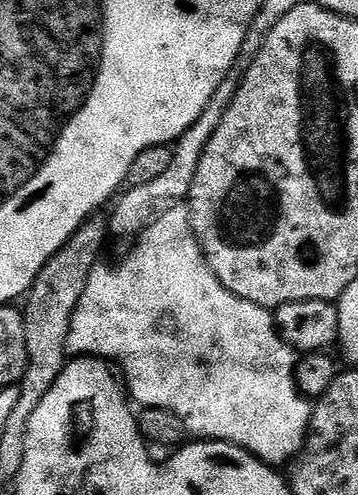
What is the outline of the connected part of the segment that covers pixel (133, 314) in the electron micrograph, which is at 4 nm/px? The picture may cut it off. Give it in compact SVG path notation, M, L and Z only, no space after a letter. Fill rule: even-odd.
M182 206L169 209L163 216L148 225L144 231L139 232L132 243L135 244L132 245L131 252L116 267L96 265L87 276L79 293L75 309L71 314L66 350L75 357L94 357L96 360L108 359L109 362L116 363L127 374L128 392L126 391L126 394L132 400L135 398L140 403L140 408L168 411L169 414L181 421L186 434L196 440L214 441L216 444L218 444L217 442L232 443L233 446L248 451L251 454L248 456L268 465L280 465L279 463L283 462L286 464L288 461L294 460L303 449L303 441L306 438L307 428L311 420L312 404L299 393L287 371L285 373L281 368L271 364L266 349L255 340L254 333L247 328L247 315L243 312L245 310L244 304L219 284L219 280L208 267L203 250L195 239L195 230L191 228L190 214Z

